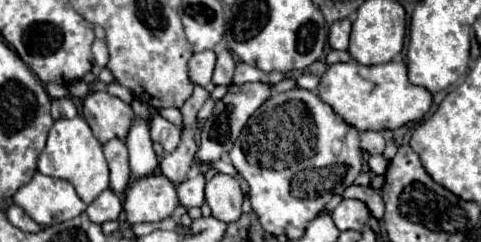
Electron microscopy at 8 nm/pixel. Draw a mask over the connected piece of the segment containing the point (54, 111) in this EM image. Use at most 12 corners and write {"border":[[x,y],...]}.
{"border":[[59,98],[51,104],[53,120],[75,118],[71,98]]}

